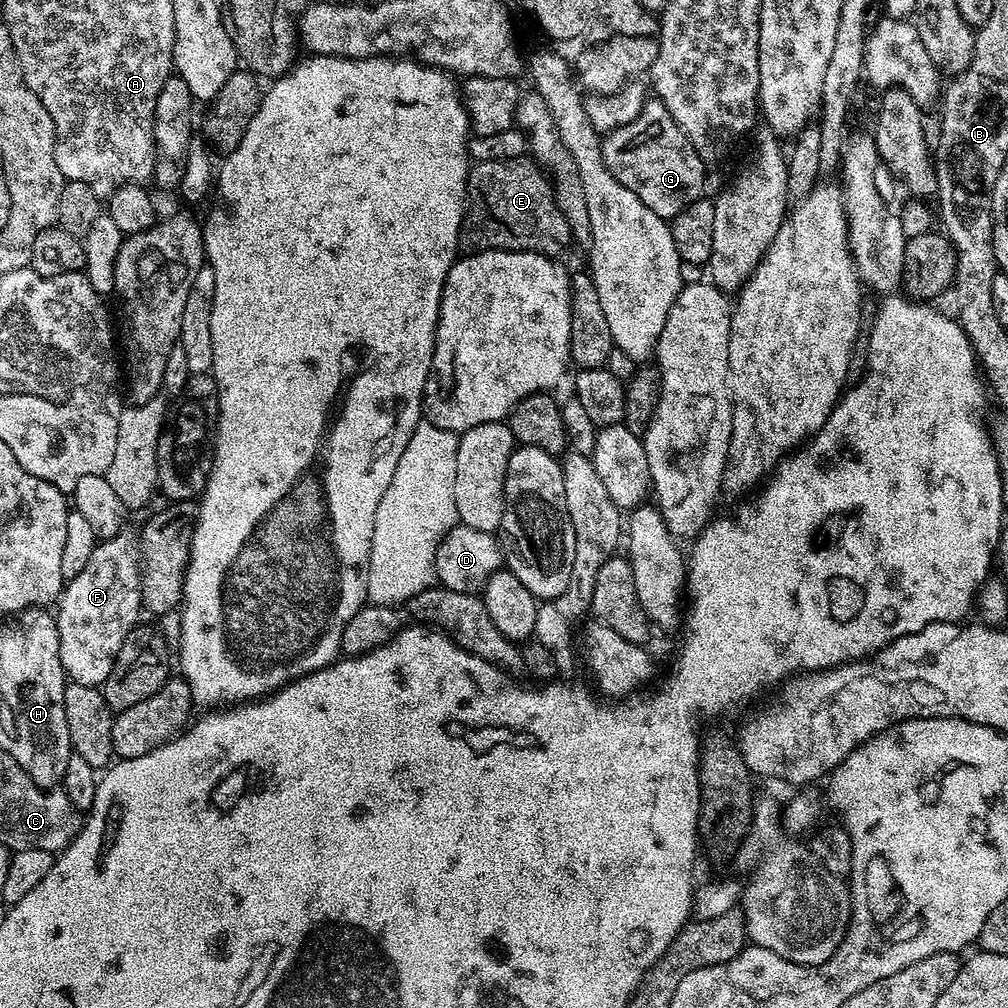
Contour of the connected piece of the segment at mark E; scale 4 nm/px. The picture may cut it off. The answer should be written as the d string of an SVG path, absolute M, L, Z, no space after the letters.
M485 158L480 165L473 167L468 174L468 195L470 215L462 229L462 244L469 253L493 252L536 252L549 258L559 257L559 252L567 250L573 243L572 228L559 209L556 190L549 173L532 158L514 161Z

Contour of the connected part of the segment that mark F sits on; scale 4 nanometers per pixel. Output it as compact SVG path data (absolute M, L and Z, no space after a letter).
M127 530L116 535L101 539L90 554L90 562L74 579L65 583L56 604L55 618L59 636L59 661L62 662L67 679L86 687L101 687L105 678L112 672L113 662L121 644L132 629L137 625L139 614L142 614L140 599L140 565L134 559L138 552L138 540Z

